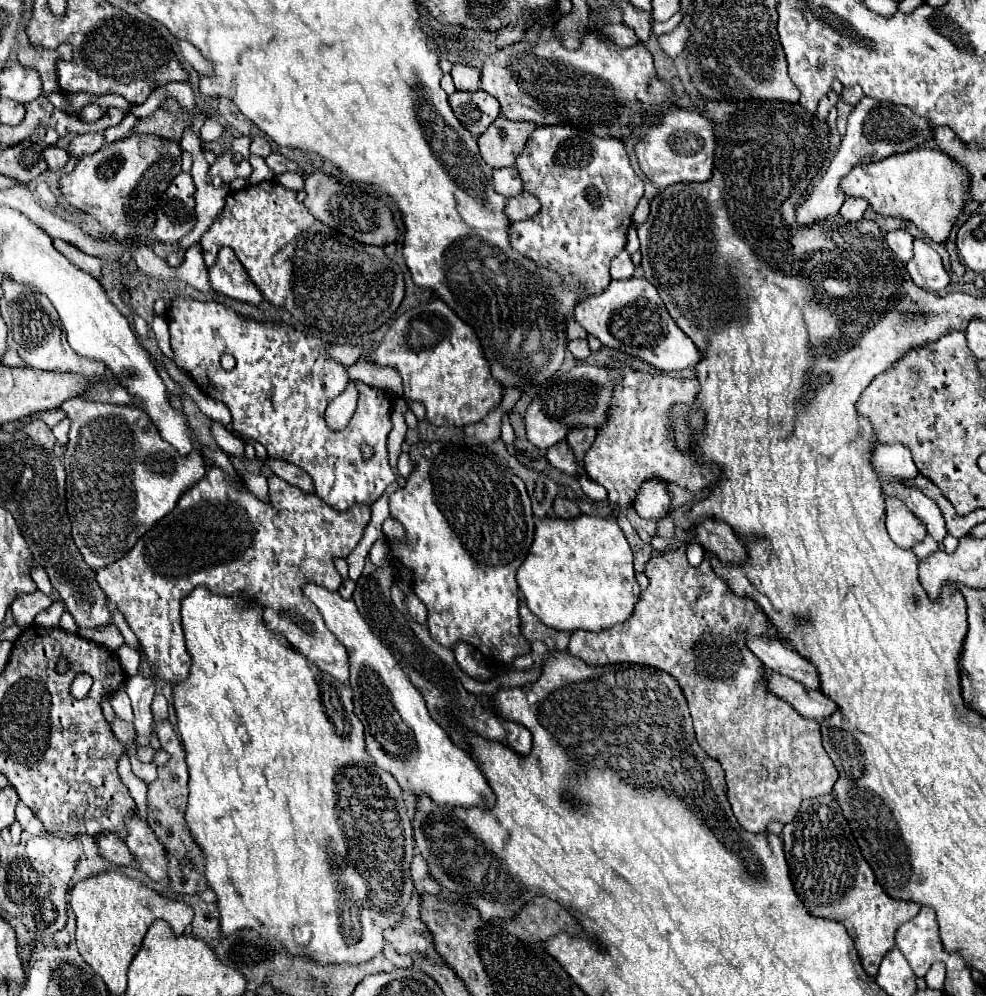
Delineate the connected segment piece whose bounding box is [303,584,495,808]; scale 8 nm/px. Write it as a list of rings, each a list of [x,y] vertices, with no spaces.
[[[305,584],[303,586],[305,596],[319,608],[323,614],[325,626],[339,638],[339,642],[345,644],[349,652],[349,686],[353,690],[353,712],[365,726],[365,738],[367,738],[367,750],[373,756],[375,764],[389,772],[401,786],[403,792],[409,792],[413,796],[407,796],[411,802],[415,802],[417,796],[425,794],[431,798],[431,802],[439,806],[481,806],[481,808],[493,808],[495,806],[495,794],[491,786],[487,784],[487,778],[483,776],[481,768],[477,762],[463,752],[459,746],[451,742],[451,738],[445,734],[445,730],[429,716],[425,700],[421,692],[407,680],[405,672],[399,668],[397,660],[391,656],[391,652],[383,646],[383,642],[373,634],[369,624],[363,620],[359,610],[355,608],[353,600],[343,600],[339,594],[315,586],[315,584]]]

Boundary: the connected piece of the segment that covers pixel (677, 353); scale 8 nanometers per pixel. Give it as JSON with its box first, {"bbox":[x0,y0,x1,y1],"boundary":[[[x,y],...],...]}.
{"bbox":[575,276,703,372],"boundary":[[[643,276],[611,280],[605,292],[589,296],[575,306],[575,320],[589,334],[597,336],[603,346],[633,358],[641,358],[661,372],[693,368],[703,358],[693,340],[675,324],[675,320],[671,320],[655,286],[651,286]]]}

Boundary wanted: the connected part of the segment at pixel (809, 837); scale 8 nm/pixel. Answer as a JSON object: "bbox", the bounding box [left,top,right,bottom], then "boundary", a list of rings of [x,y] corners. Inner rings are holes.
{"bbox":[783,794,919,976],"boundary":[[[833,794],[803,800],[795,820],[783,828],[785,858],[789,864],[789,876],[797,896],[805,904],[811,916],[843,922],[861,958],[861,966],[869,976],[879,972],[883,956],[893,948],[895,930],[911,920],[919,910],[919,904],[895,900],[875,880],[875,874],[863,858],[847,820],[831,804],[837,804]]]}

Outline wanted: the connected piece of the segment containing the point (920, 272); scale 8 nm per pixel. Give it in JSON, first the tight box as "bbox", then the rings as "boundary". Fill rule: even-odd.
{"bbox":[905,240,951,292],"boundary":[[[915,240],[915,256],[905,266],[913,282],[925,290],[941,292],[951,282],[941,256],[925,240]]]}

